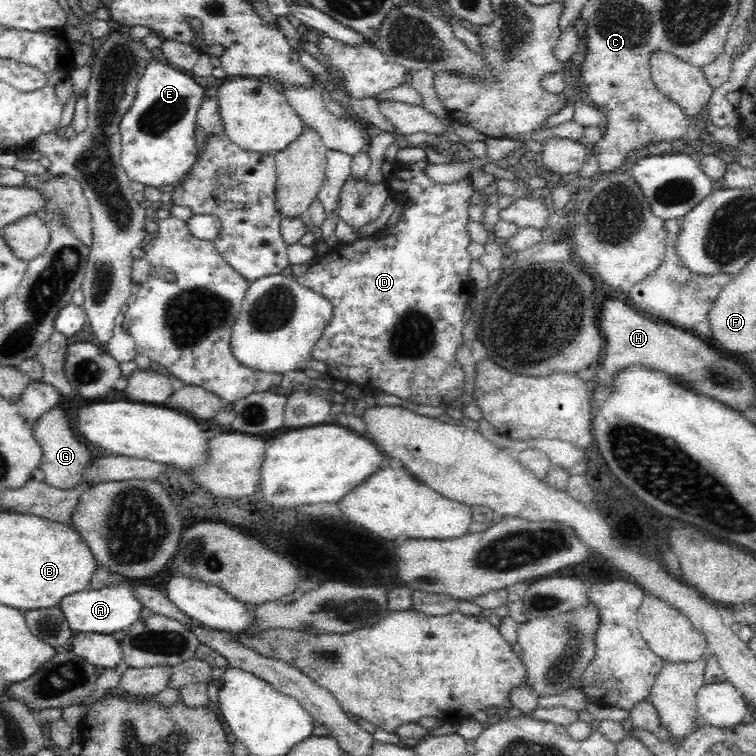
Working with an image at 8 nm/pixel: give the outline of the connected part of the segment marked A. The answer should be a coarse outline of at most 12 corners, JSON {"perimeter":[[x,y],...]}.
{"perimeter":[[129,586],[77,590],[57,604],[75,633],[112,635],[138,620]]}

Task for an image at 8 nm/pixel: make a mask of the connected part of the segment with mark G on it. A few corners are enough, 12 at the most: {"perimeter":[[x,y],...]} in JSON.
{"perimeter":[[58,405],[31,423],[43,455],[42,482],[83,483],[90,447]]}

